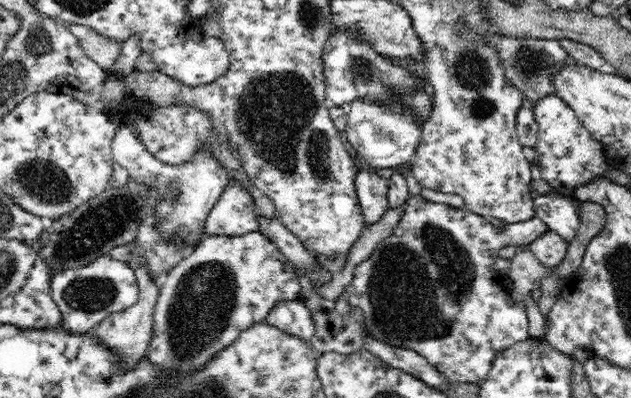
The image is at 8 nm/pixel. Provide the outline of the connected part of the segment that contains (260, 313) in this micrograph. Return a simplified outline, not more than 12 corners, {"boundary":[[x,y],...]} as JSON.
{"boundary":[[260,230],[205,236],[160,283],[144,358],[201,372],[297,268]]}

